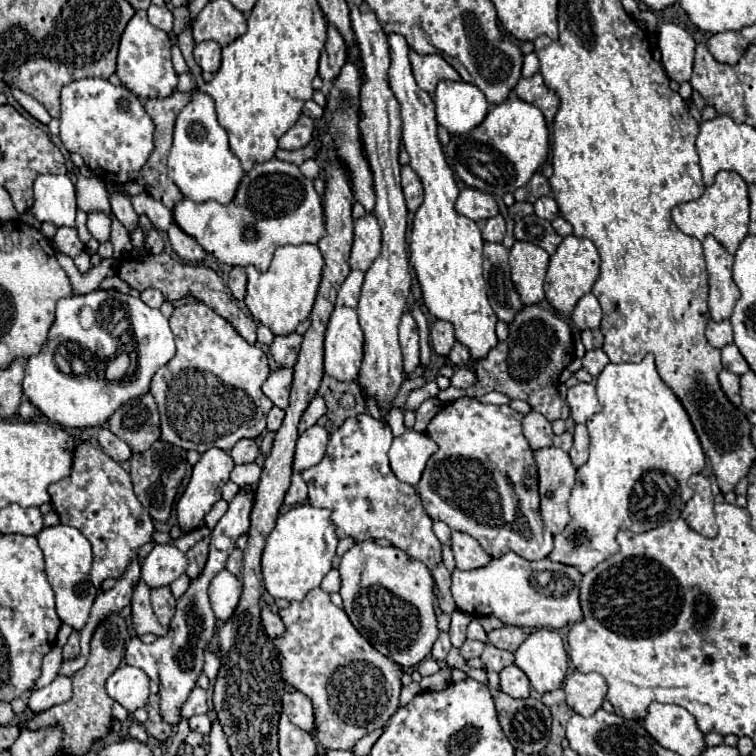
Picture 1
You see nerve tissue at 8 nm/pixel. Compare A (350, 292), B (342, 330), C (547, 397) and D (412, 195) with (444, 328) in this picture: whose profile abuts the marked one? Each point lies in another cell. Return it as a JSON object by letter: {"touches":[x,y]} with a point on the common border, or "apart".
{"A":"apart","B":"apart","C":"apart","D":"apart"}

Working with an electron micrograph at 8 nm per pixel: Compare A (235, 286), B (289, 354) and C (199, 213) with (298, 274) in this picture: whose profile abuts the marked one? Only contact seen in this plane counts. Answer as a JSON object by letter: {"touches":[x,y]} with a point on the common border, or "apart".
{"A":{"touches":[246,283]},"B":{"touches":[285,335]},"C":{"touches":[275,251]}}

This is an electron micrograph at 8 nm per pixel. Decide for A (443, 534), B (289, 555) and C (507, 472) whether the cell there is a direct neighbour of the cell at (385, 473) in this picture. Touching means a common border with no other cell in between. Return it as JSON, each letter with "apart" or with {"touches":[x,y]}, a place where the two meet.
{"A":{"touches":[435,533]},"B":{"touches":[329,516]},"C":{"touches":[422,504]}}

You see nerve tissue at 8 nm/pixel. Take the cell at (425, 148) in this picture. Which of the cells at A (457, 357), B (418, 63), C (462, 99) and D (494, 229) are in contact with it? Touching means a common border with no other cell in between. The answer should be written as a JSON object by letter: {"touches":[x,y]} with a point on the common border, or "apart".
{"A":{"touches":[467,348]},"B":{"touches":[414,76]},"C":{"touches":[435,111]},"D":{"touches":[480,232]}}

